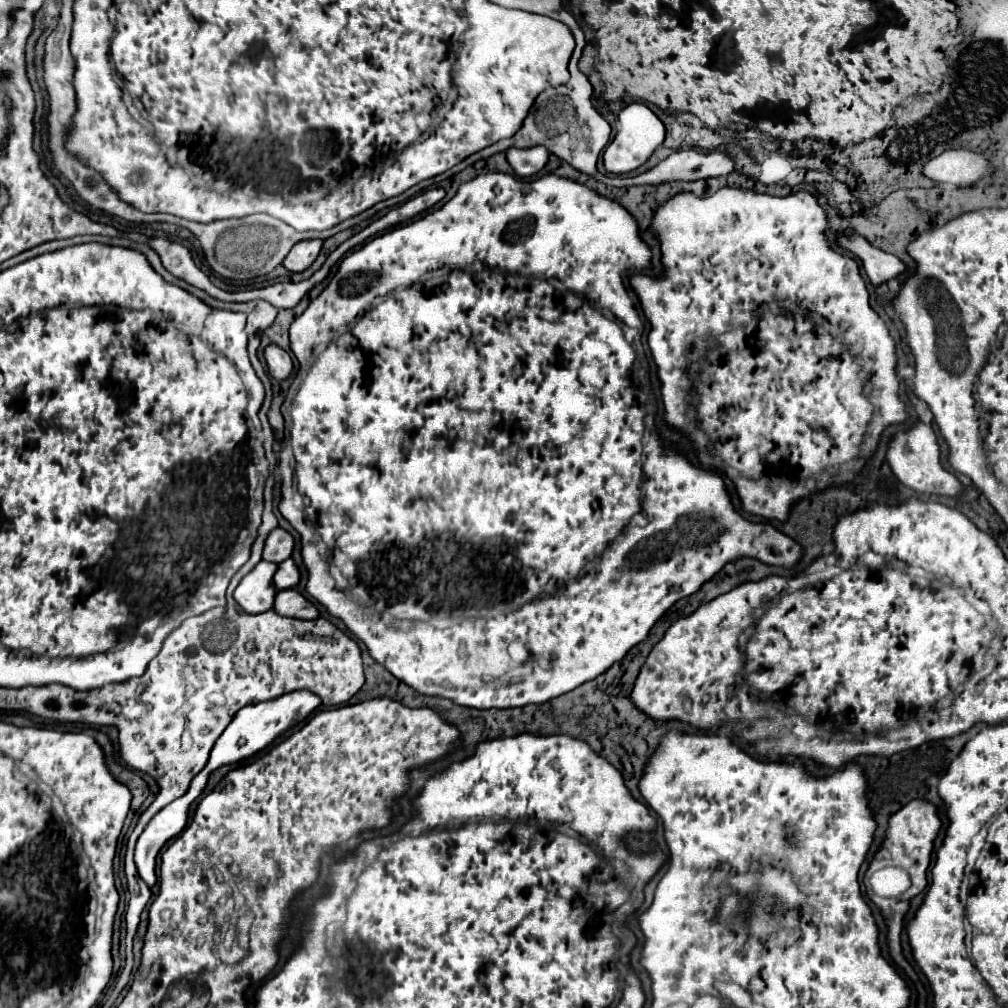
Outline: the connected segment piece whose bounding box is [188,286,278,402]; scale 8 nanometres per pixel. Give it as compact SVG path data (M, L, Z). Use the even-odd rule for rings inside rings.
M190 286L188 292L196 294L200 300L204 300L206 304L214 306L214 308L224 308L224 310L236 310L236 312L246 312L248 314L248 324L246 324L246 332L248 332L248 348L250 348L250 360L252 360L252 366L258 374L258 378L262 380L264 388L266 388L266 398L264 400L270 400L272 402L272 384L270 384L270 378L264 370L264 366L260 364L258 360L258 346L260 346L260 336L266 332L266 328L270 328L278 316L278 308L264 302L264 300L252 300L252 302L244 302L244 304L230 304L230 302L222 302L222 300L216 300L212 296L208 296L206 292Z

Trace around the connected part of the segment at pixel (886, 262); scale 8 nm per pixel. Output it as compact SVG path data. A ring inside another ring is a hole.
M854 232L852 234L840 234L836 242L862 260L862 268L874 286L886 284L894 278L908 274L908 266L900 258L874 248L866 238L854 236Z

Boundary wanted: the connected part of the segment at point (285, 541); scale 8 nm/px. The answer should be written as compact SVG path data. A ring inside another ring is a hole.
M276 528L270 532L266 546L264 546L264 554L262 558L266 562L274 562L280 564L284 560L288 560L294 552L294 538L290 532L286 532L284 528Z

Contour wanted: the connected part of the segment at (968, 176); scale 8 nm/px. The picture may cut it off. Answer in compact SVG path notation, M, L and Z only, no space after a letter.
M946 150L924 166L924 176L936 182L952 184L954 188L972 186L976 180L988 174L990 174L988 160L968 150Z

